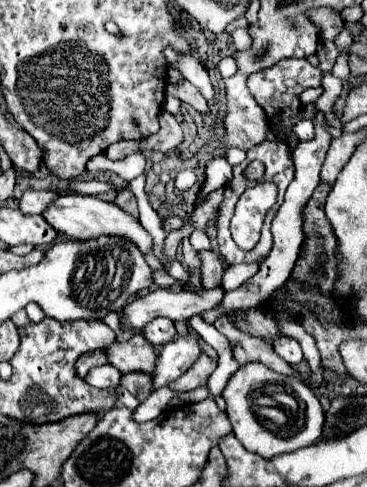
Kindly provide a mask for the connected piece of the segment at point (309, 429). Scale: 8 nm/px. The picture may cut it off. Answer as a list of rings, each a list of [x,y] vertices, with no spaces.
[[[254,361],[240,365],[224,387],[222,397],[236,439],[260,457],[272,459],[282,453],[292,453],[306,445],[314,445],[314,441],[322,437],[324,409],[316,393],[304,381],[270,371],[264,363]]]

